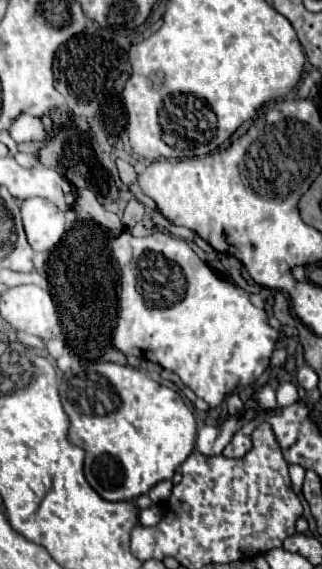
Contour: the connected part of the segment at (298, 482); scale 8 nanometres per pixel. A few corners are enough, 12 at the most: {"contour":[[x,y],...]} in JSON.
{"contour":[[300,465],[289,466],[292,489],[302,492],[305,469]]}

